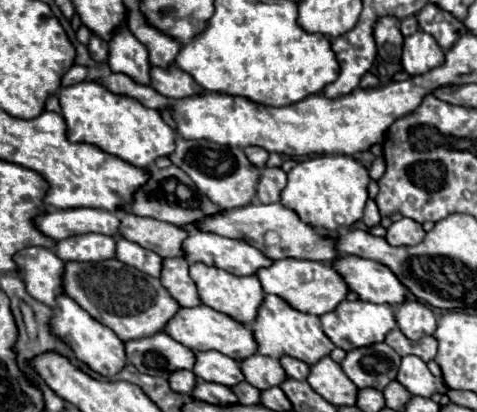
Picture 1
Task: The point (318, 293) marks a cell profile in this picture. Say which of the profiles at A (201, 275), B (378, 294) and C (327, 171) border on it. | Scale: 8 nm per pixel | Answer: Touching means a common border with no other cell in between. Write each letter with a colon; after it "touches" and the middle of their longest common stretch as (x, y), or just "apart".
A: touches (260, 285)
B: touches (340, 276)
C: apart

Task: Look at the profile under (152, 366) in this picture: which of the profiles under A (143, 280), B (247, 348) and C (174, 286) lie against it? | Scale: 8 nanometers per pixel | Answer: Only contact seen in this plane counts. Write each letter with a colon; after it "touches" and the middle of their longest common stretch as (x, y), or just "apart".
A: touches (144, 337)
B: touches (178, 341)
C: apart

